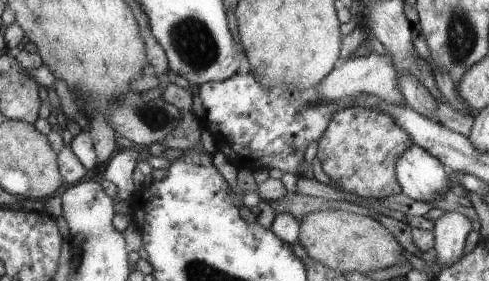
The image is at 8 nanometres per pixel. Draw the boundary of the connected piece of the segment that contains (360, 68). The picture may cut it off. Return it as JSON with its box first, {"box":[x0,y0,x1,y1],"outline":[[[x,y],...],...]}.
{"box":[317,52,406,105],"outline":[[[372,52],[369,56],[351,57],[341,62],[339,66],[335,67],[333,73],[323,78],[318,84],[317,90],[320,100],[327,104],[336,103],[341,99],[358,95],[359,93],[363,95],[375,95],[385,100],[385,102],[396,105],[406,104],[406,100],[398,87],[398,74],[390,61],[388,53],[386,56],[381,56]]]}

